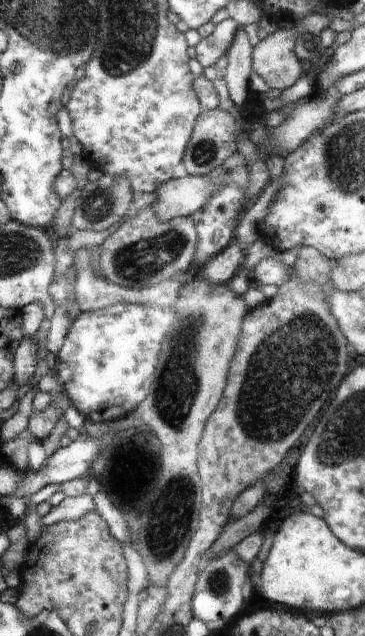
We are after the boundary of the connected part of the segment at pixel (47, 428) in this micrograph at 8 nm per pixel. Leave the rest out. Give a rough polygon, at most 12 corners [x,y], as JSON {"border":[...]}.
{"border":[[63,393],[42,411],[32,411],[28,431],[35,441],[50,435],[72,406]]}

